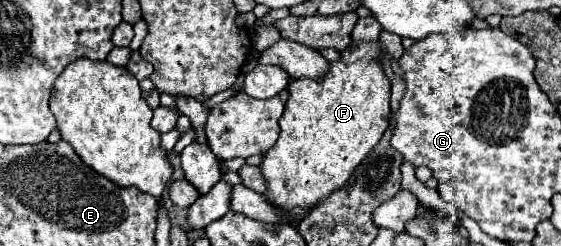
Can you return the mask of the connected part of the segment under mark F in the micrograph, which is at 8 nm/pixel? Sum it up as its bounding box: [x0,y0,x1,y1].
[259,40,391,210]

